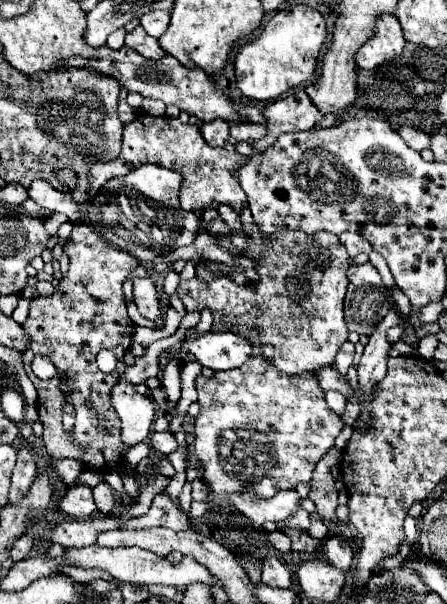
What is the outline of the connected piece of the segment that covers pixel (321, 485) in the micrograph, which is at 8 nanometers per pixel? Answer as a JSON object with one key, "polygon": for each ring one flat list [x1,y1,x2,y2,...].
{"polygon":[[336,447,330,448,316,465,310,480,310,494,308,498,316,504,318,514,326,522,336,522,336,506,338,506,338,492,334,488,334,477,331,468,340,463,342,451]]}

